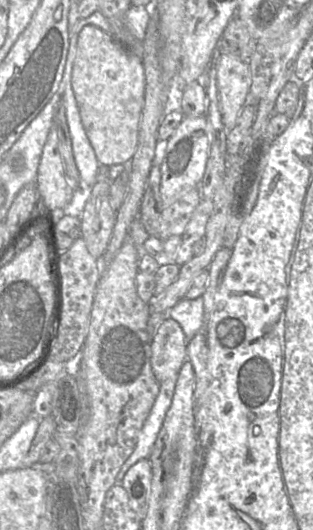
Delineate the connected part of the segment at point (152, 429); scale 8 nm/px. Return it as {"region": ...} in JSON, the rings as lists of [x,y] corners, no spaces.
{"region":[[[169,377],[158,381],[160,384],[159,393],[153,404],[153,407],[145,420],[143,427],[139,433],[138,441],[134,451],[125,461],[116,478],[116,483],[121,484],[126,472],[138,461],[149,458],[157,435],[163,424],[165,414],[171,404],[171,400],[175,390],[177,377]]]}

